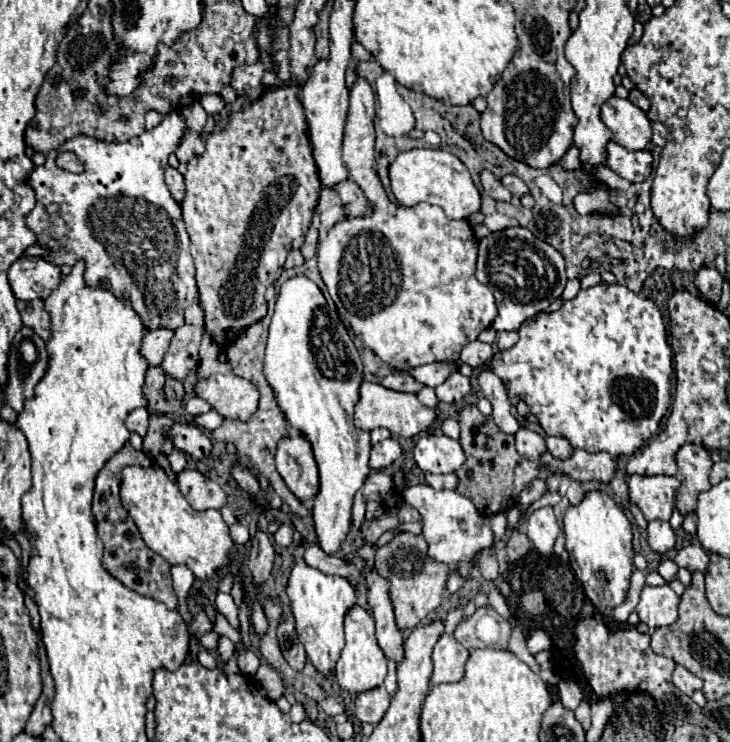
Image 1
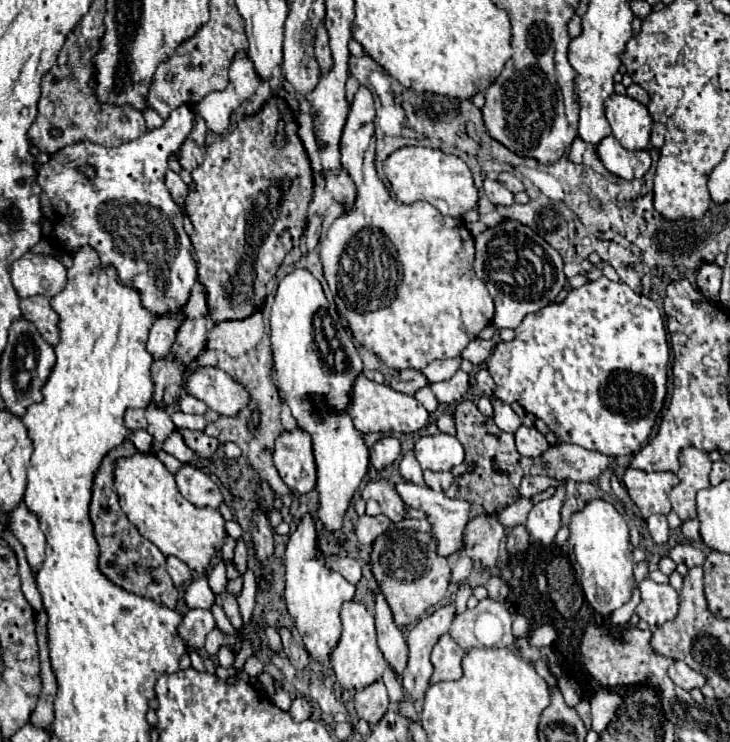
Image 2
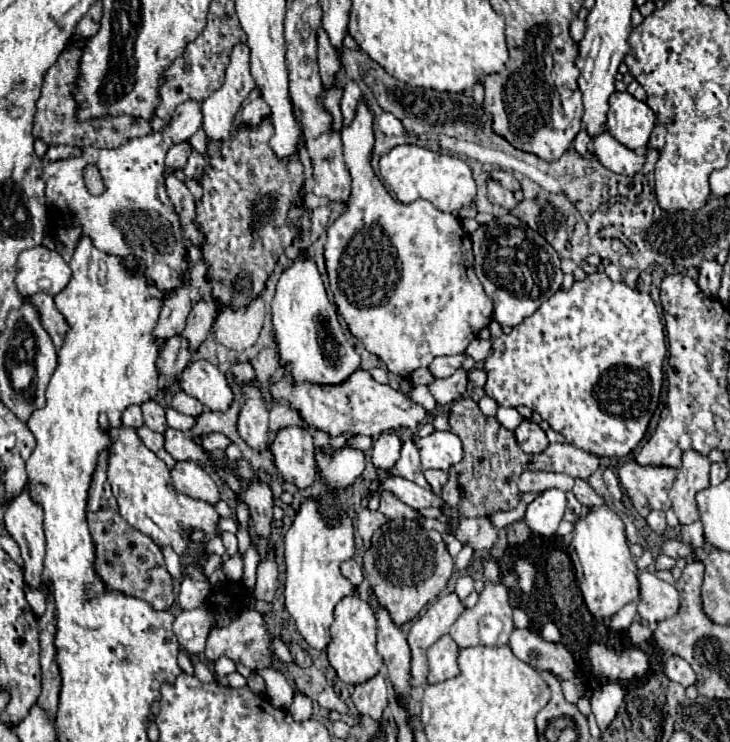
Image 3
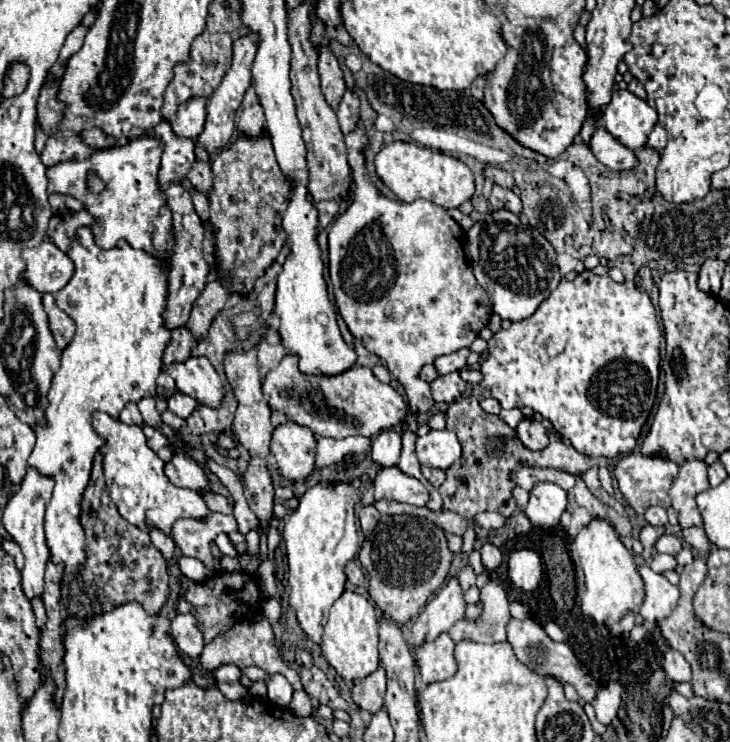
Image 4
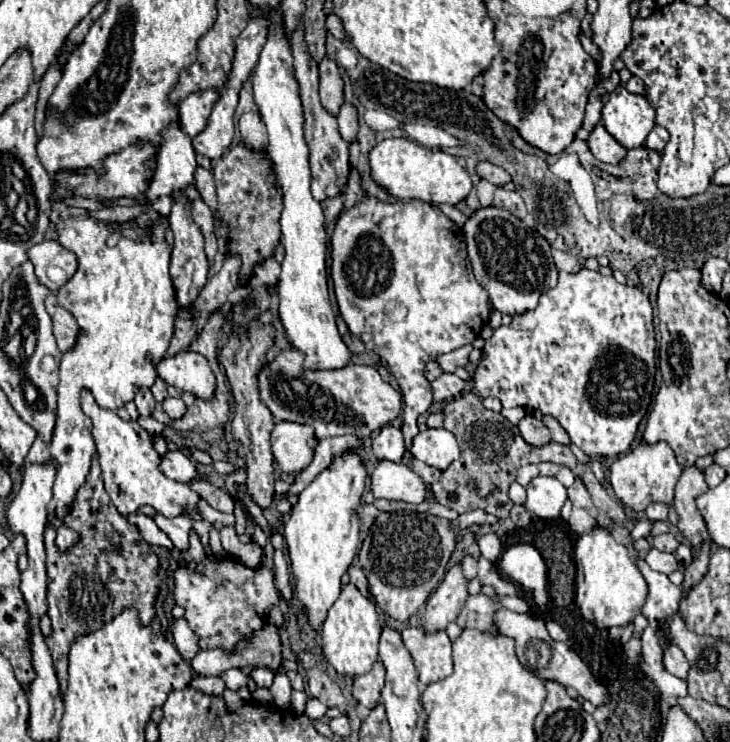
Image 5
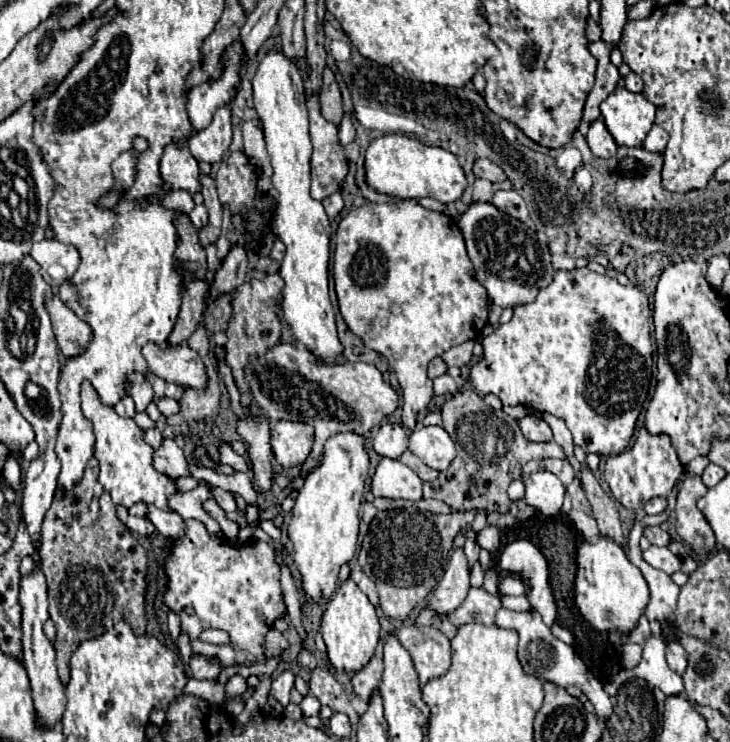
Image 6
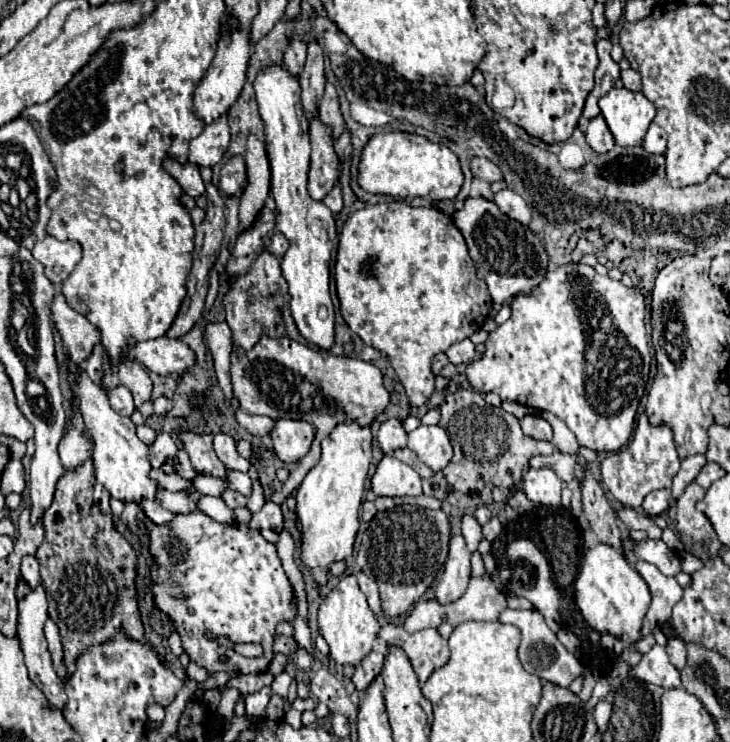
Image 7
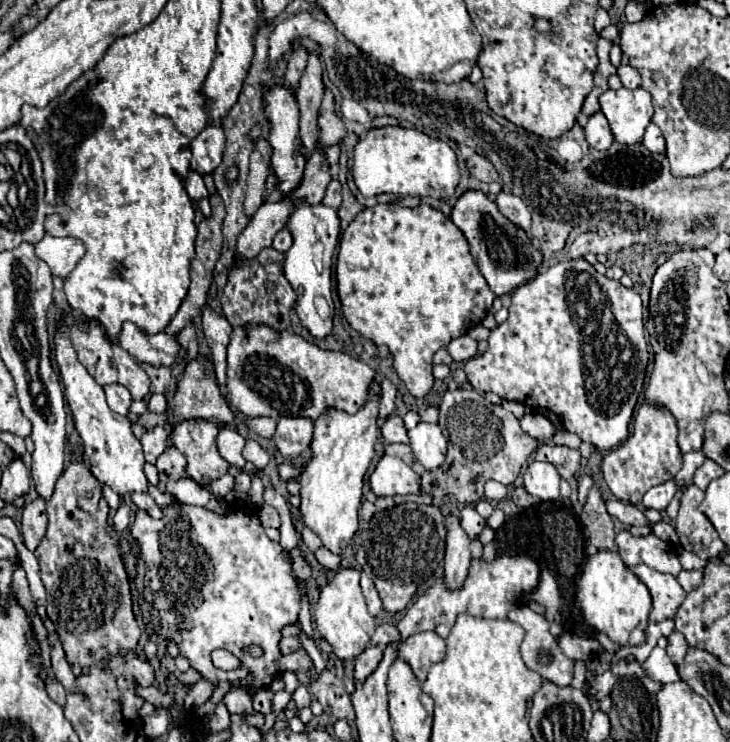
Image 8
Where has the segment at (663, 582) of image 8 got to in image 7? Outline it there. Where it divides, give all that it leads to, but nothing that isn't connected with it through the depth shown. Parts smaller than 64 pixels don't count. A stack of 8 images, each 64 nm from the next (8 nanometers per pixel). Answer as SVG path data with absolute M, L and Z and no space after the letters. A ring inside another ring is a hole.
M636 562L634 568L638 570L638 574L644 578L644 582L652 592L652 604L646 614L648 622L650 624L668 622L672 616L674 604L682 598L682 592L684 592L682 586L672 576L664 576L662 572L658 572L658 568L654 568L652 564Z

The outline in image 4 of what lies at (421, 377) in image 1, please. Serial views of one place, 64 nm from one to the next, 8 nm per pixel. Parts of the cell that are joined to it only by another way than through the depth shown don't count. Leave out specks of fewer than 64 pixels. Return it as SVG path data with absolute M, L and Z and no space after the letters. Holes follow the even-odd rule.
M462 348L458 352L452 352L452 354L446 354L446 356L438 356L434 360L434 366L436 366L436 370L438 370L440 376L456 372L456 370L460 370L460 368L466 366L468 354L470 354L470 348Z

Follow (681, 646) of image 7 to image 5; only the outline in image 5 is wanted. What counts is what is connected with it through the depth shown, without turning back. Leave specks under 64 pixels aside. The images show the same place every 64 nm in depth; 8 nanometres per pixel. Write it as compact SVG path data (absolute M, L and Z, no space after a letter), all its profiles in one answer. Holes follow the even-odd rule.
M670 644L664 650L664 666L666 666L666 670L670 674L674 674L678 678L686 678L688 676L688 668L690 668L684 652L676 644Z

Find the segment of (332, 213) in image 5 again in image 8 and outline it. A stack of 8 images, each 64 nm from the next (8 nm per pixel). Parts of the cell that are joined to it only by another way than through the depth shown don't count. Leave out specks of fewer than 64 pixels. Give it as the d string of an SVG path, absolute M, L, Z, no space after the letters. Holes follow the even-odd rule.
M336 178L330 180L328 188L326 188L326 196L322 200L326 206L332 206L332 208L340 208L342 204L342 194L340 194L340 182Z

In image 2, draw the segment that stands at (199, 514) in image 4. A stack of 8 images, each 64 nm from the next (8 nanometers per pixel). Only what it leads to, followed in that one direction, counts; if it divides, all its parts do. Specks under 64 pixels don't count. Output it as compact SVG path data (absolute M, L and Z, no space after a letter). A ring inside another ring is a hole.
M136 452L134 456L124 456L116 460L114 466L114 490L120 500L122 512L128 520L160 548L164 556L176 556L186 562L194 572L206 572L216 550L222 548L226 530L224 518L216 508L198 508L190 504L176 488L174 476L154 454Z

